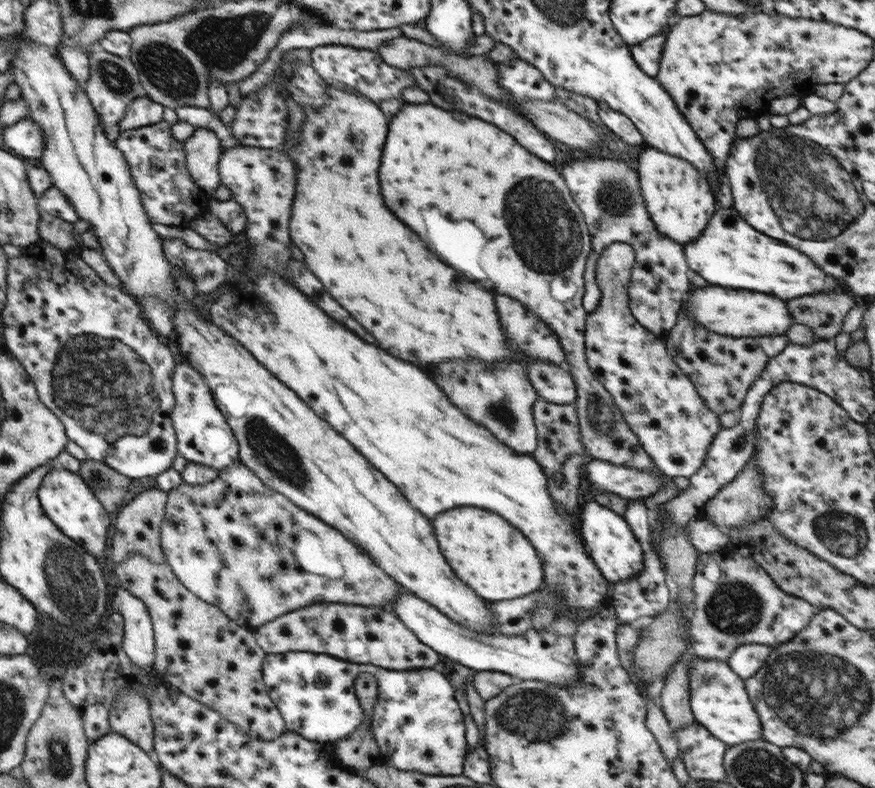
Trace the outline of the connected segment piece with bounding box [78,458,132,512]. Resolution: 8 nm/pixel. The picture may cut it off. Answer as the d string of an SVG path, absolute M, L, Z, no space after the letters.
M90 458L83 460L83 467L78 474L86 479L108 510L116 512L122 508L122 504L126 504L124 500L128 498L132 478L108 466L108 463Z

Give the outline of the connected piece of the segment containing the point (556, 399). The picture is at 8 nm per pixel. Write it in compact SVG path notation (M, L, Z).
M530 361L527 364L527 377L531 386L538 391L540 398L551 403L573 404L576 398L577 386L575 378L558 368L556 363L546 361Z

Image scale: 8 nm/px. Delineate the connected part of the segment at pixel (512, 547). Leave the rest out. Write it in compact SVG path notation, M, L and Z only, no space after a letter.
M466 506L448 510L448 514L440 514L434 522L436 534L440 534L440 546L444 546L444 554L448 554L448 562L452 562L452 566L460 570L460 578L464 578L468 586L476 586L484 598L492 602L512 600L528 596L540 588L544 572L534 546L502 516Z

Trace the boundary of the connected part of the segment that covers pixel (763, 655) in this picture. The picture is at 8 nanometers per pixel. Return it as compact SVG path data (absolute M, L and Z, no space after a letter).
M745 644L738 647L727 662L740 678L747 679L754 676L756 671L765 664L773 649L763 644Z

